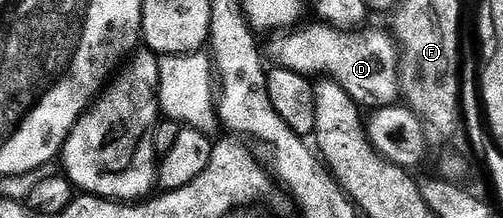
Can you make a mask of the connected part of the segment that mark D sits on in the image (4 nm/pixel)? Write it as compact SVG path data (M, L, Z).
M324 23L312 24L302 24L292 31L274 32L270 36L273 38L264 42L264 56L269 61L273 60L272 64L276 68L295 71L310 79L326 75L330 80L339 83L343 91L347 91L347 95L351 95L351 99L362 107L389 107L396 102L393 100L401 97L399 50L388 32L342 33Z

